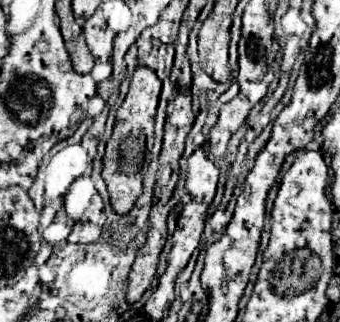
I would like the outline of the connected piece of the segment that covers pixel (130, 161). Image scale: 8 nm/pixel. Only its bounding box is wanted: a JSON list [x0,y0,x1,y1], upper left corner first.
[103,67,161,215]

